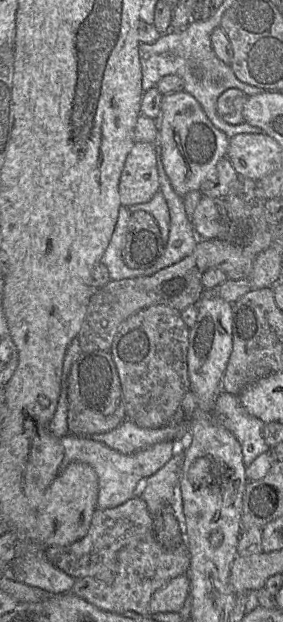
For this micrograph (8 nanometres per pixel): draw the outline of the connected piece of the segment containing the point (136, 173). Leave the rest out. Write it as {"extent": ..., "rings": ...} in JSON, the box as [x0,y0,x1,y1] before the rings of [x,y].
{"extent":[119,142,160,206],"rings":[[[135,142],[119,182],[121,205],[131,206],[149,202],[160,189],[155,144]]]}

